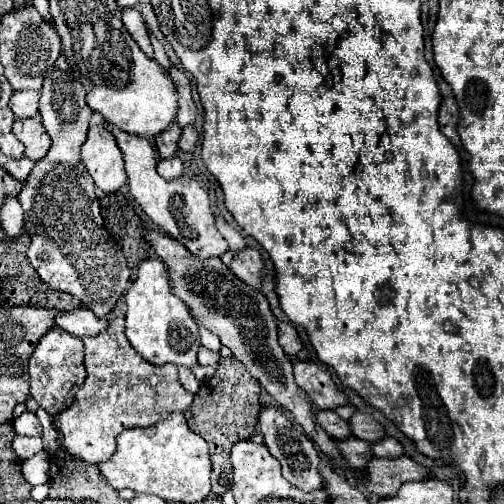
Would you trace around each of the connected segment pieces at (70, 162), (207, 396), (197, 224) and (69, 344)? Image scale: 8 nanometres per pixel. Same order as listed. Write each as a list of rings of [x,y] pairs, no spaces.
[[[53,68],[47,74],[39,106],[41,106],[39,108],[41,122],[45,126],[45,132],[51,136],[51,148],[47,156],[33,166],[31,174],[23,184],[21,194],[17,196],[25,210],[25,226],[31,236],[31,246],[27,256],[45,284],[71,294],[81,302],[81,306],[95,312],[95,316],[109,318],[111,310],[127,290],[129,268],[121,246],[109,236],[109,232],[103,226],[103,218],[99,214],[99,200],[95,196],[95,184],[79,160],[79,148],[85,142],[93,110],[85,104],[85,88],[81,86],[81,82],[73,80],[73,76],[69,76],[59,68]]]
[[[221,358],[219,368],[221,370],[217,370],[217,376],[201,382],[201,388],[195,394],[191,408],[185,412],[189,428],[201,434],[209,444],[209,454],[211,454],[211,464],[213,464],[211,486],[213,486],[213,494],[217,496],[225,494],[231,486],[233,468],[231,468],[229,454],[231,454],[233,444],[253,436],[255,426],[257,426],[257,414],[261,410],[261,404],[259,404],[261,386],[257,384],[257,380],[251,378],[245,366],[233,358]]]
[[[109,126],[109,130],[115,136],[121,152],[125,156],[125,172],[129,176],[129,180],[127,180],[129,192],[131,192],[133,200],[141,206],[141,210],[159,228],[163,228],[169,236],[173,236],[175,240],[185,244],[185,248],[189,252],[193,252],[193,256],[199,256],[199,258],[223,256],[229,250],[229,246],[227,246],[227,240],[215,228],[207,192],[195,180],[191,180],[187,176],[179,176],[173,180],[161,178],[155,170],[155,164],[157,164],[155,150],[147,138],[127,134],[127,132],[121,132],[119,128],[111,128],[111,126]]]
[[[51,328],[37,344],[35,352],[29,358],[29,380],[31,380],[31,394],[51,416],[65,410],[71,402],[75,392],[85,382],[85,364],[83,364],[83,340],[71,336],[61,328]]]

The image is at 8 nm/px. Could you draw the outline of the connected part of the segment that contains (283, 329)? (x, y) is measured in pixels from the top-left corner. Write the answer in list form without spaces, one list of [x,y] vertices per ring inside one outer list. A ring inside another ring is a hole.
[[[279,322],[279,344],[287,352],[287,356],[295,356],[303,348],[295,328],[291,324],[285,324],[285,322]]]

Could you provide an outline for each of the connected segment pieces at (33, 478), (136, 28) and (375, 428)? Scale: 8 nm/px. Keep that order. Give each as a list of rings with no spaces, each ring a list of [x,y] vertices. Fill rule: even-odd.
[[[39,452],[33,458],[27,458],[23,462],[23,476],[31,486],[38,486],[49,480],[49,456],[47,452]]]
[[[123,8],[121,10],[121,20],[123,20],[125,28],[129,30],[129,34],[133,36],[133,40],[139,44],[139,48],[149,58],[153,58],[153,46],[151,46],[151,40],[149,40],[149,32],[147,32],[147,26],[145,26],[141,14],[137,12],[137,8]]]
[[[355,412],[347,422],[349,422],[349,428],[351,428],[351,434],[365,440],[365,442],[377,442],[385,436],[383,426],[377,424],[369,414]]]

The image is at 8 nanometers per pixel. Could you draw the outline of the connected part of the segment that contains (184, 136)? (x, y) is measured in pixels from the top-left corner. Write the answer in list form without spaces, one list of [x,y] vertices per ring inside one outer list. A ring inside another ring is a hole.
[[[183,126],[181,130],[181,140],[177,142],[177,146],[183,150],[183,152],[193,152],[195,150],[195,144],[197,144],[197,130],[193,126]]]

